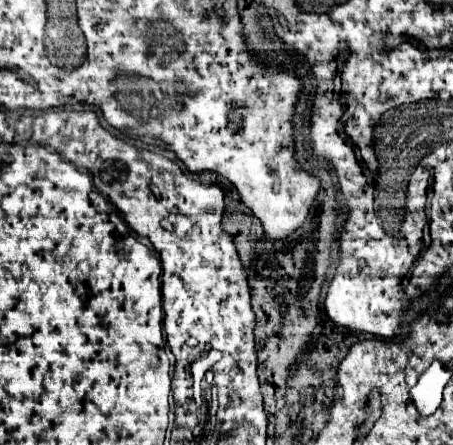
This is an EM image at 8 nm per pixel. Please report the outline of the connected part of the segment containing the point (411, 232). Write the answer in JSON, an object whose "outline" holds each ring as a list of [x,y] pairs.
{"outline":[[[423,210],[415,212],[406,211],[406,239],[409,239],[409,243],[412,241],[418,241],[416,237],[420,237],[420,251],[424,247],[423,241],[423,229],[427,225],[426,215],[422,215]]]}

